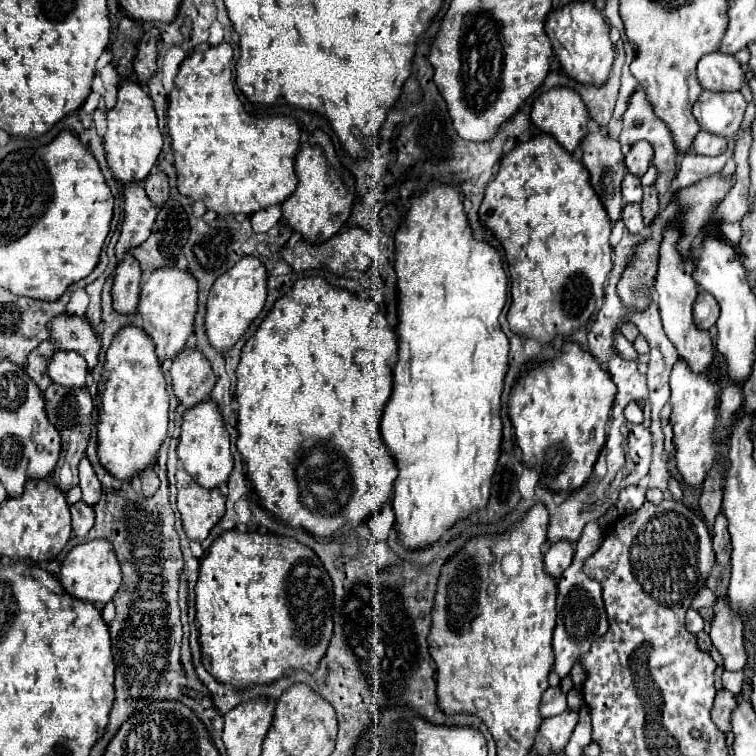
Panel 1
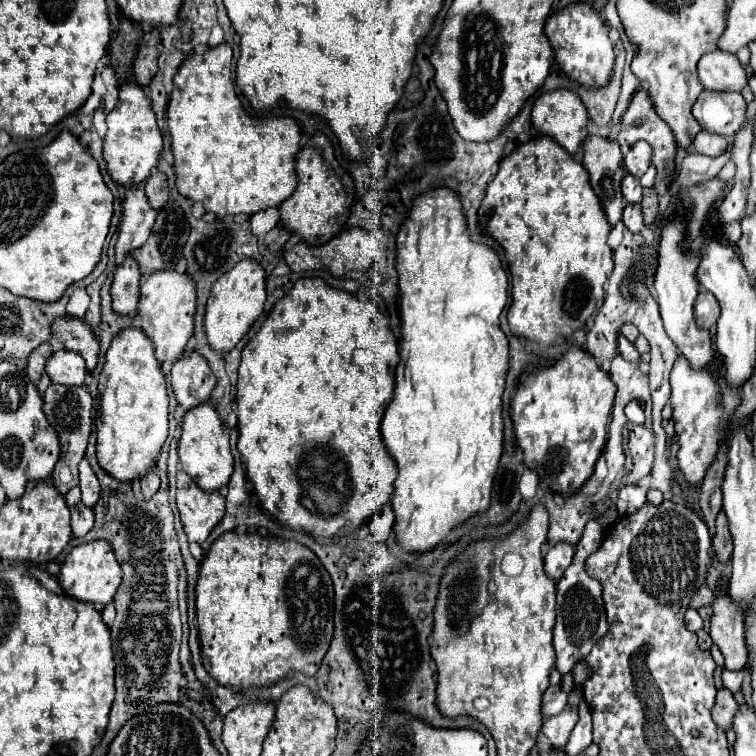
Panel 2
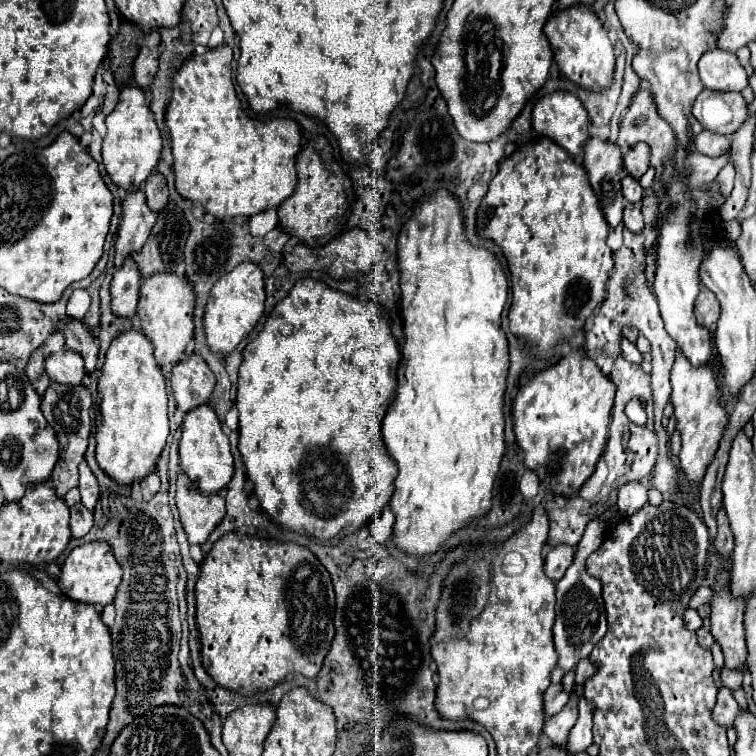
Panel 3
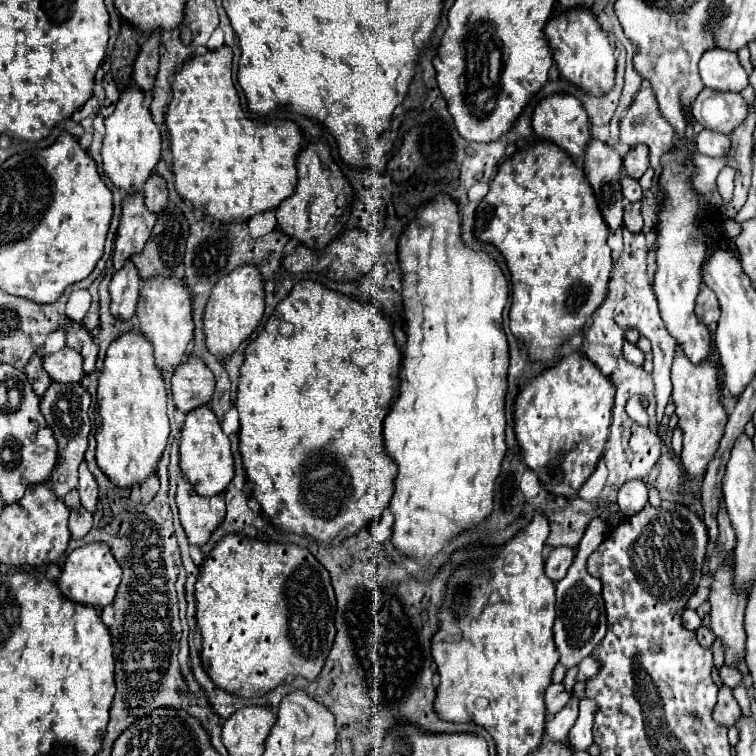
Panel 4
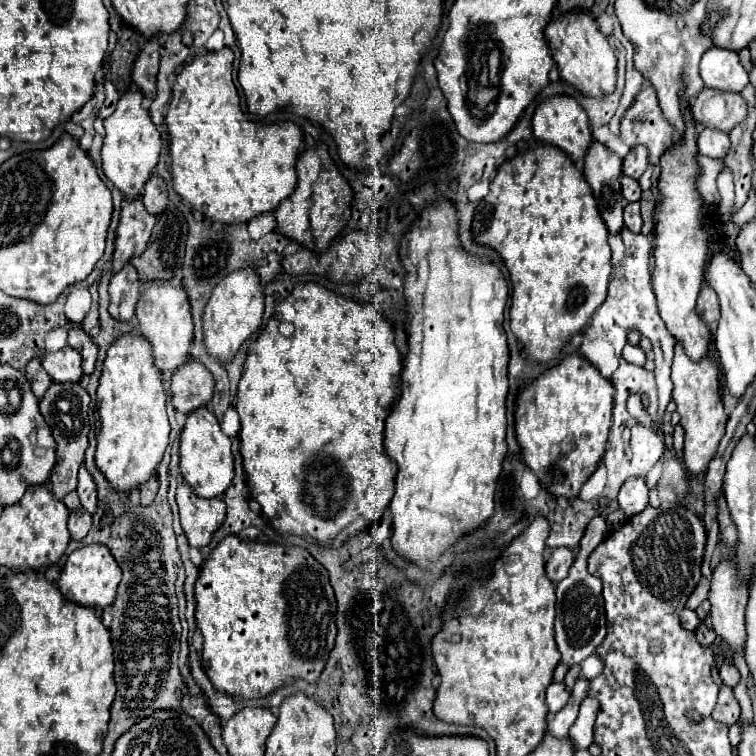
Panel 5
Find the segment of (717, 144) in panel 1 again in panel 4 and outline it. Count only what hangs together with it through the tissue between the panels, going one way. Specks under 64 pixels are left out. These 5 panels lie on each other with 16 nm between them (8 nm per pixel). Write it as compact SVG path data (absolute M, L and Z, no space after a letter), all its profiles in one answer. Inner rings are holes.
M702 130L700 134L696 134L694 146L696 146L696 152L716 158L716 156L724 156L730 150L730 138L720 132Z

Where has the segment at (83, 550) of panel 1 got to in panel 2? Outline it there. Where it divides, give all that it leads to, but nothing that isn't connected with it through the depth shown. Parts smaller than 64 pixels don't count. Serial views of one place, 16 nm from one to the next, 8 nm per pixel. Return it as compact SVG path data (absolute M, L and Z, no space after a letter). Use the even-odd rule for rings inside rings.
M92 540L88 544L80 544L80 546L72 548L62 564L62 572L60 572L58 582L64 588L64 592L76 600L102 604L102 606L112 602L112 598L122 582L120 564L114 556L112 544L108 544L106 540Z

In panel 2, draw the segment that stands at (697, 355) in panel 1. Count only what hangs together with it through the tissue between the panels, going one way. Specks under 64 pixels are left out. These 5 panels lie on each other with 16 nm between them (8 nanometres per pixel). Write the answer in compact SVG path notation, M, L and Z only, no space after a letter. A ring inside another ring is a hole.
M668 224L668 228L664 228L664 236L658 248L658 270L656 270L656 280L654 280L654 292L660 306L664 330L670 336L670 340L676 344L680 356L684 356L692 364L692 368L704 370L714 360L714 346L712 346L708 330L698 328L694 322L692 306L698 296L698 284L696 284L694 272L696 272L698 258L692 250L688 250L688 254L680 250L682 238L684 238L684 228L680 228L678 224Z

